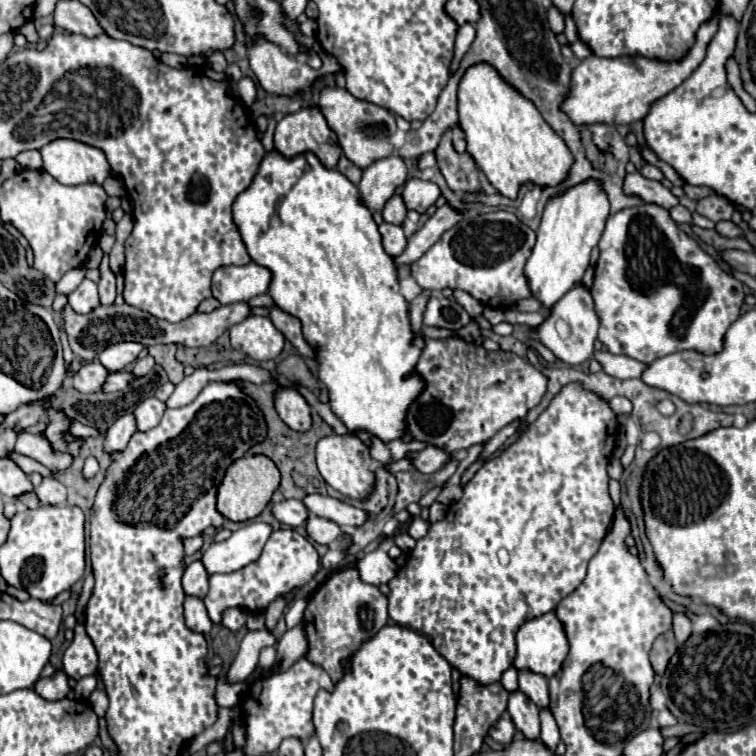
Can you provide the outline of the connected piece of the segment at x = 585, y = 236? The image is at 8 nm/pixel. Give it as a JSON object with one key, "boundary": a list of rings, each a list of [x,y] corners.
{"boundary":[[[596,178],[578,182],[564,190],[560,196],[548,200],[542,214],[542,222],[536,230],[538,234],[536,246],[526,262],[526,276],[530,282],[532,296],[536,296],[544,304],[544,308],[550,308],[576,282],[582,280],[590,264],[590,252],[600,240],[608,214],[610,214],[608,194],[604,190],[604,184]]]}

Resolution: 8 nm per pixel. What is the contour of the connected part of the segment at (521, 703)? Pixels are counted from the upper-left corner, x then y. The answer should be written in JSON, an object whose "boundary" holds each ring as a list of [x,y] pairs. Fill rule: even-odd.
{"boundary":[[[520,690],[510,692],[508,698],[508,714],[514,726],[530,740],[540,736],[540,720],[538,720],[538,706]]]}

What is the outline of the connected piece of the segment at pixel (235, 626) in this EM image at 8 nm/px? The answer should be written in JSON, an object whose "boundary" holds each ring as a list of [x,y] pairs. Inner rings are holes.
{"boundary":[[[236,608],[226,610],[226,612],[224,612],[224,620],[222,620],[222,624],[224,624],[228,630],[238,632],[240,628],[246,626],[246,614],[244,614],[242,610],[236,610]]]}

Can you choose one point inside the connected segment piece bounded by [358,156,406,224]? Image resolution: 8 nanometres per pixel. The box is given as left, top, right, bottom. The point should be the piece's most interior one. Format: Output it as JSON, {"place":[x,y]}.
{"place":[380,180]}

